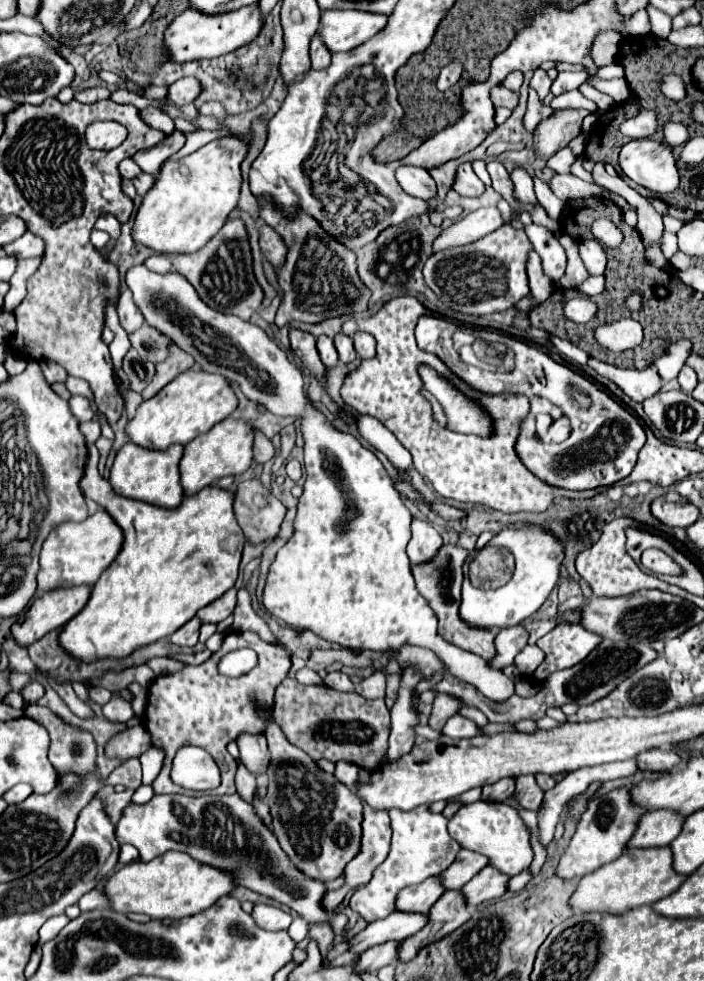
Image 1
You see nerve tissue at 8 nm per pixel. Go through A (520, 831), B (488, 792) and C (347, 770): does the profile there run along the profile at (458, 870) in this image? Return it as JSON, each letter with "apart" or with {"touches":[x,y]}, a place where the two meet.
{"A":{"touches":[477,852]},"B":"apart","C":"apart"}

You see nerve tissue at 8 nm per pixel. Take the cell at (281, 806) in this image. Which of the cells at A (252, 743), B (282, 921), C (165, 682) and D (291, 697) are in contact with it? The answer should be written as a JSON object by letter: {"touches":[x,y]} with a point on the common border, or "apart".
{"A":{"touches":[269,753]},"B":"apart","C":{"touches":[266,725]},"D":{"touches":[293,744]}}

